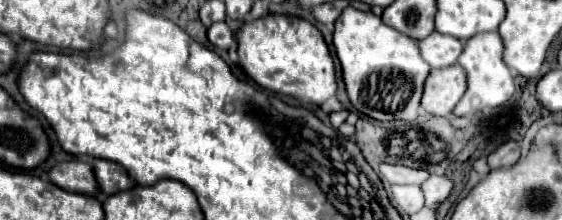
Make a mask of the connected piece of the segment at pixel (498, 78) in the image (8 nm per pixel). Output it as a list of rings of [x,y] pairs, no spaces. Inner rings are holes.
[[[483,32],[467,40],[463,54],[459,56],[459,64],[467,72],[467,92],[463,94],[463,100],[455,106],[453,114],[455,116],[473,116],[475,112],[483,110],[485,106],[501,106],[505,104],[513,92],[513,74],[505,66],[501,54],[503,54],[503,42],[499,40],[501,36],[497,32]]]

